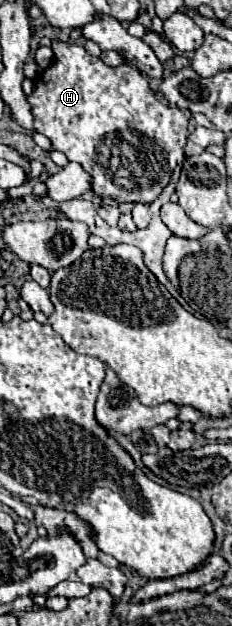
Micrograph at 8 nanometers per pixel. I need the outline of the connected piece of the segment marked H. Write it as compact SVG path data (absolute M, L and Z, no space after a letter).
M57 39L57 41L53 41L51 49L53 49L53 55L55 55L53 65L49 65L45 71L41 71L41 75L35 79L35 91L27 97L27 101L31 105L31 113L35 117L35 129L51 139L55 151L63 151L69 161L77 161L77 163L83 165L85 171L89 171L89 175L93 177L93 193L101 195L103 199L115 199L119 203L123 203L123 201L129 201L129 203L153 203L161 195L161 191L167 187L167 183L171 179L171 173L177 167L177 163L181 163L185 159L183 149L185 149L187 135L189 135L189 131L187 131L189 119L179 109L163 105L155 97L155 93L151 91L147 77L143 77L137 67L133 67L129 63L119 65L119 67L109 67L99 57L89 55L83 45L77 45L77 43L71 43L71 41L59 41Z

